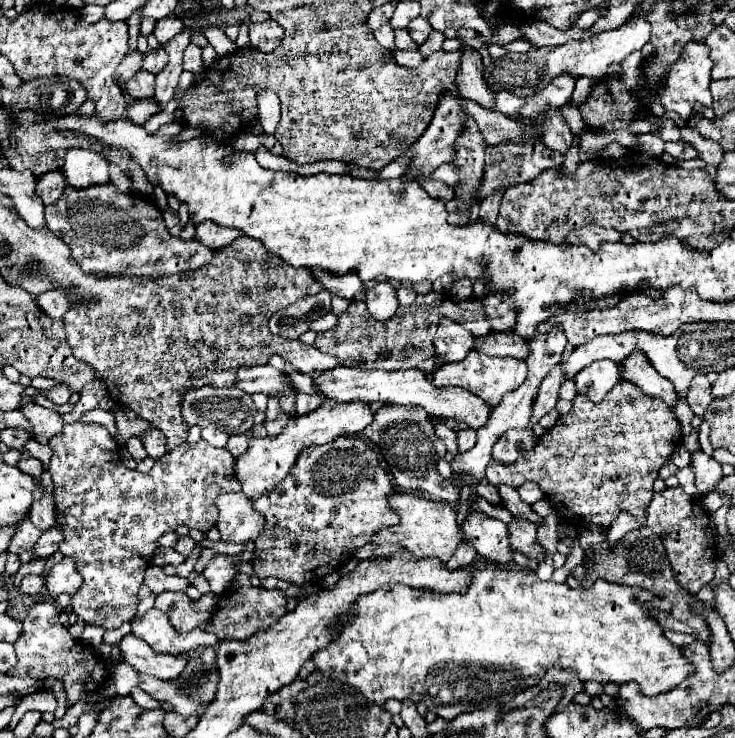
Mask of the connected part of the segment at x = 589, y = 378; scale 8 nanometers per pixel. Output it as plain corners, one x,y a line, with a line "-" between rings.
594,361
582,373
576,373
576,393
586,399
600,403
604,395
620,381
620,365
614,361

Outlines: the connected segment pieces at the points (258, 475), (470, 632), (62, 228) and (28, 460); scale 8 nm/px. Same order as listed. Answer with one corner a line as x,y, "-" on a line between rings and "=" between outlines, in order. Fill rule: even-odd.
324,401
314,413
292,417
284,431
276,437
264,437
264,439
250,439
248,451
236,459
234,473
240,479
242,491
248,499
258,499
274,485
278,485
294,467
298,453
310,445
322,445
328,441
334,441
340,435
354,435
360,433
366,425
372,423
372,413
368,411
368,403
362,401
350,401
350,403
338,403
338,401
=
522,569
474,571
474,577
472,577
472,581
470,581
470,585
464,593
434,593
434,591
428,591
428,589
412,589
412,587
406,587
406,585
390,585
390,587
380,587
374,593
368,593
366,597
360,597
358,603
354,605
354,611
356,611
354,617
350,617
350,621
346,621
346,629
342,629
342,633
338,633
338,637
334,637
334,641
326,649
320,649
318,653
314,653
312,661
314,661
314,667
316,667
318,673
358,689
368,701
372,701
374,705
378,705
382,709
384,709
384,703
388,699
398,699
398,701
410,699
414,703
426,699
428,709
432,713
436,713
438,717
442,717
442,719
454,719
460,713
470,713
474,709
498,707
502,703
508,703
514,697
516,691
536,685
548,667
574,671
574,673
580,675
582,681
598,681
598,683
636,681
644,695
658,695
662,691
674,689
680,681
684,681
692,673
692,665
690,665
690,661
684,659
682,649
672,645
662,635
662,629
660,629
658,621
654,617
650,617
648,613
644,613
640,603
650,603
652,607
662,609
662,611
670,609
668,601
654,597
650,591
616,585
616,583
608,583
608,581
602,581
602,579
598,579
590,589
578,589
576,591
576,589
570,589
566,583
540,581
536,577
536,573
530,571
530,569
524,569
524,571
=
112,183
110,185
90,185
90,189
64,189
64,195
46,207
46,221
48,229
60,237
70,249
72,257
80,263
84,273
94,273
94,275
124,275
124,277
162,277
162,275
174,275
180,271
190,271
198,269
202,265
208,265
214,259
214,251
206,249
200,241
196,239
180,239
174,237
158,207
150,199
144,199
136,193
120,193
=
26,451
21,453
21,460
17,467
33,478
40,478
44,472
42,463
38,459
29,456
29,453

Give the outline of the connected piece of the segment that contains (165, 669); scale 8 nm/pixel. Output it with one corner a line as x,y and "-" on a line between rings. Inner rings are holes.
128,633
126,637
122,637
118,641
118,647
122,651
122,659
128,665
138,669
140,673
154,675
164,681
180,677
186,667
184,657
172,657
166,653
158,653
150,649
150,645
146,645
142,639
134,637
134,633

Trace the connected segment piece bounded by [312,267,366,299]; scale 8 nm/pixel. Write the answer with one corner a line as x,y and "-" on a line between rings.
314,267
312,271
314,271
314,277
320,279
322,285
324,285
330,293
334,293
334,295
338,295
338,297
354,299
360,291
366,291
366,283
364,283
356,273
344,273
342,277
338,277
338,275
330,277
328,271
322,271
322,269
318,269
318,267

